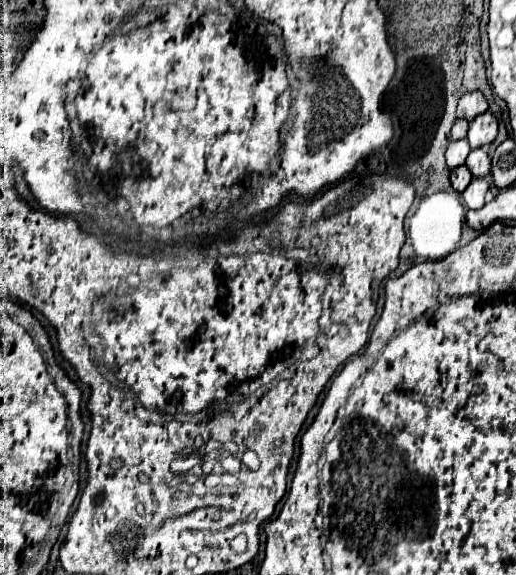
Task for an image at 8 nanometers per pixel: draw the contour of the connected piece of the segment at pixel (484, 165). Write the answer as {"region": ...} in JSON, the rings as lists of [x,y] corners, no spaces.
{"region":[[[472,149],[466,159],[466,167],[470,169],[472,177],[486,177],[490,173],[490,157],[484,149]]]}

